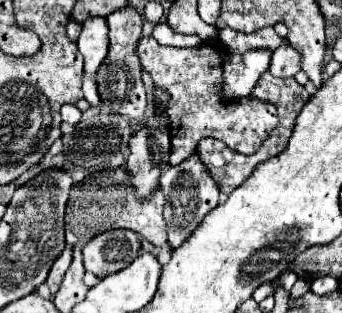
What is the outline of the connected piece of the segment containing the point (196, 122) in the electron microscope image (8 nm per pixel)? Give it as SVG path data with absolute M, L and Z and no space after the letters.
M142 37L136 53L142 61L144 71L150 73L154 87L164 89L170 97L166 107L156 105L155 108L155 114L164 114L170 119L170 130L174 138L171 138L169 165L178 165L186 157L196 153L198 141L204 137L220 139L238 153L250 155L276 127L278 115L272 103L254 97L224 99L218 91L218 87L222 85L222 63L228 59L228 53L222 43L218 43L218 39L204 41L202 47L194 49L176 49L160 45L154 37Z

